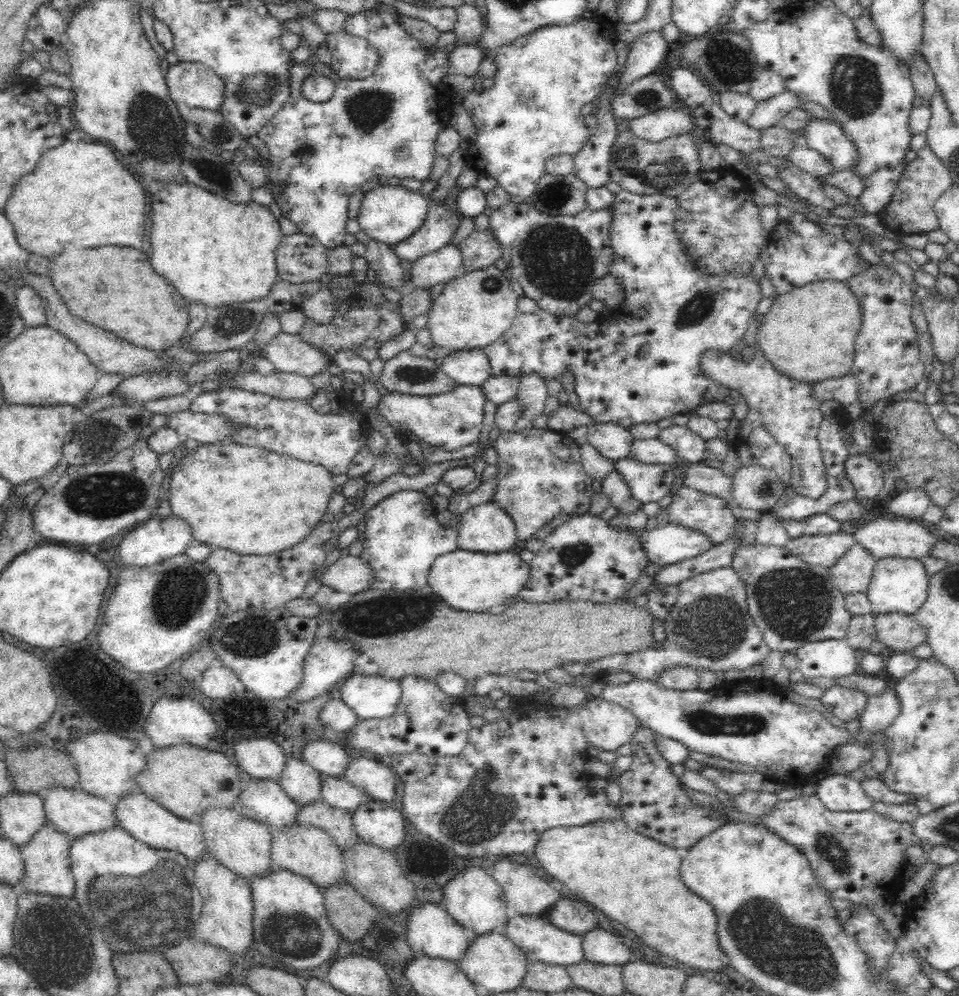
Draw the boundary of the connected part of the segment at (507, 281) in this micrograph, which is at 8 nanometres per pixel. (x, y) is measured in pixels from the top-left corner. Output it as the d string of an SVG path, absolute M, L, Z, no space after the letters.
M494 265L484 266L472 272L461 271L456 278L444 283L440 296L434 300L428 309L427 330L430 331L433 344L438 344L452 351L464 349L482 349L500 338L511 326L517 313L517 300L519 292L514 282L505 271Z

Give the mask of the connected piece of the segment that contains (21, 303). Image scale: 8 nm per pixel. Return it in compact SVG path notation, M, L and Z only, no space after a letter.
M16 285L12 288L16 297L16 306L22 322L27 327L47 324L47 314L35 289L28 285Z

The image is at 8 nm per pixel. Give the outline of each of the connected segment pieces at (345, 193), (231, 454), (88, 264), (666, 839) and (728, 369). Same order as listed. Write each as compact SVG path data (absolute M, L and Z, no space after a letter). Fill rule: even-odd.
M381 4L375 9L360 12L359 14L354 14L350 16L345 21L345 26L343 31L345 34L350 34L351 36L356 36L368 40L379 52L379 63L376 66L374 74L370 77L360 79L356 82L350 82L348 79L340 79L336 72L332 70L331 64L324 63L320 61L318 64L318 70L306 70L304 66L304 72L299 74L298 70L300 63L297 61L288 62L289 68L288 73L290 74L288 87L290 87L290 96L288 100L284 102L280 110L276 111L274 116L270 119L267 125L264 125L258 132L256 136L262 143L266 145L268 149L268 157L271 160L271 169L276 172L278 178L280 179L281 185L278 186L279 194L274 198L278 202L278 206L282 208L282 213L285 218L294 222L296 227L301 233L308 235L308 237L314 237L320 244L327 249L331 249L337 246L342 246L344 244L344 236L346 236L346 220L348 220L347 208L348 208L348 198L360 189L360 186L366 180L372 178L379 178L380 180L389 179L390 177L403 178L417 178L418 180L426 180L432 170L432 165L434 164L435 151L434 144L437 134L448 124L451 115L451 109L448 108L450 104L450 96L452 92L440 92L444 90L444 82L442 78L447 73L451 73L451 67L449 62L449 54L443 52L443 50L434 50L434 52L429 52L429 46L425 46L420 42L417 42L410 34L407 34L402 27L397 24L397 19L399 18L399 13L390 5L384 6ZM313 73L320 73L324 76L332 79L335 84L335 91L333 92L332 98L324 101L312 102L302 96L300 91L300 86L306 76ZM406 148L408 150L408 156L404 158L400 154L400 150Z
M228 441L210 443L207 445L199 445L196 450L188 451L178 465L169 472L170 490L168 490L168 501L172 515L182 518L192 530L192 538L198 542L202 542L211 548L226 549L234 554L241 556L266 556L275 554L294 546L298 542L302 542L308 534L319 524L326 520L329 512L327 506L332 493L337 490L332 475L322 465L316 465L289 457L288 455L278 454L257 446L242 446Z
M100 246L100 248L86 248L86 250L64 248L64 252L50 262L49 268L51 284L64 300L64 304L68 306L70 314L98 328L114 332L118 338L124 338L134 346L166 351L178 343L186 330L189 305L184 298L176 294L176 290L172 290L172 286L168 286L168 282L164 282L164 278L160 278L150 268L148 254L144 252L132 250L128 246Z
M639 727L636 730L631 740L632 764L618 778L621 788L621 799L618 803L623 810L623 821L632 830L685 852L703 836L720 828L722 823L716 821L716 817L708 817L706 811L700 805L694 805L694 801L682 791L681 782L671 772L672 764L656 752L654 738L657 735L648 727Z
M740 348L737 350L737 357L734 358L730 352L722 353L720 351L708 351L701 358L701 366L704 374L708 378L723 384L724 386L738 390L747 400L749 408L757 408L763 418L766 430L776 439L791 456L791 484L792 489L798 492L798 495L808 498L819 498L826 491L826 477L824 474L824 463L820 454L816 430L822 422L822 413L820 412L821 402L812 394L812 383L798 382L790 377L778 372L774 365L762 355L760 351L752 355L752 360L746 363L740 357Z

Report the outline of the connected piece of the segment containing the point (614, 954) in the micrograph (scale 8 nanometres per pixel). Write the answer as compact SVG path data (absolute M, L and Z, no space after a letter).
M595 928L583 934L582 944L584 958L590 962L620 967L630 962L630 948L612 932Z

